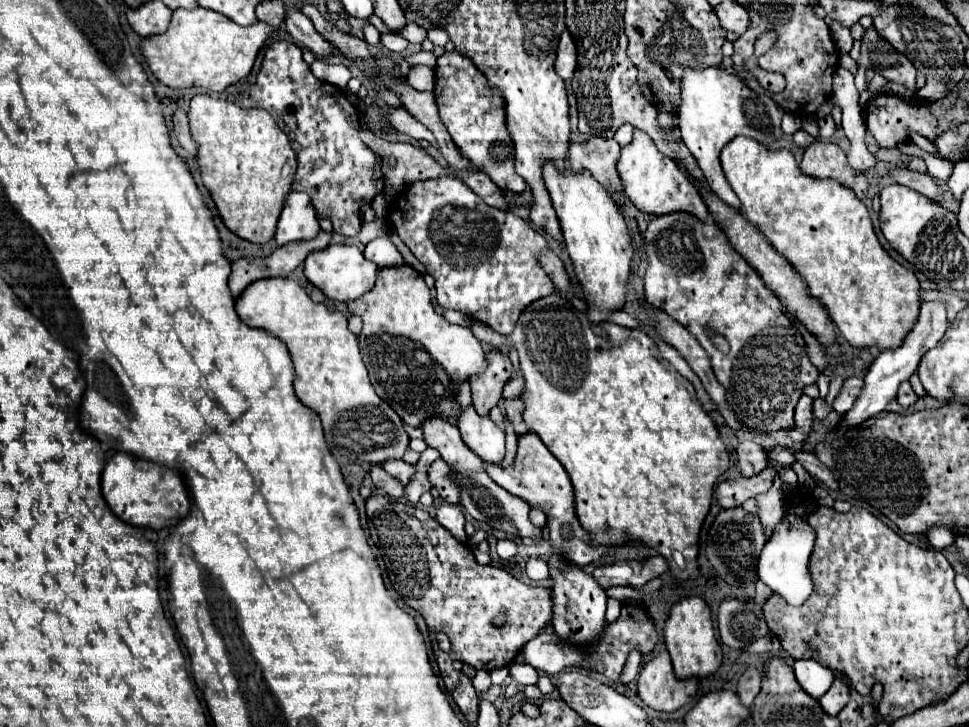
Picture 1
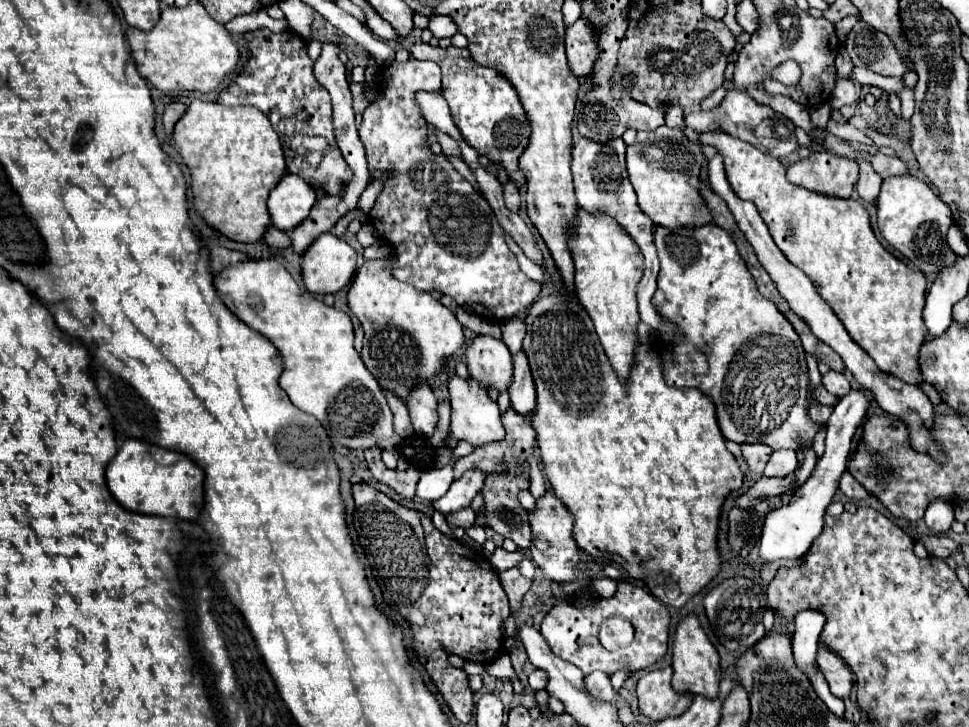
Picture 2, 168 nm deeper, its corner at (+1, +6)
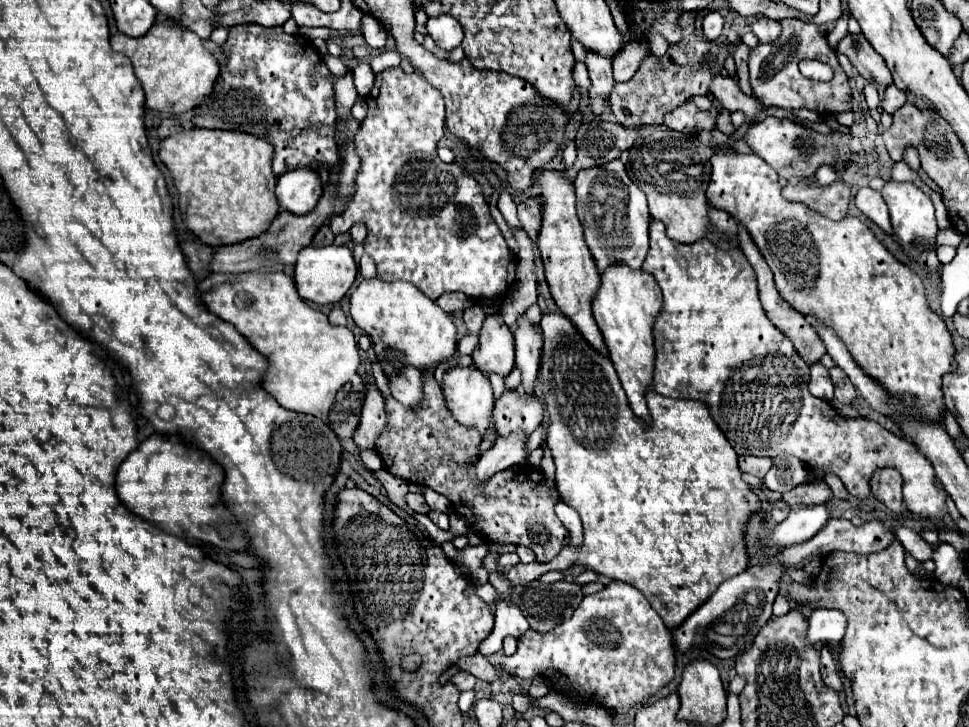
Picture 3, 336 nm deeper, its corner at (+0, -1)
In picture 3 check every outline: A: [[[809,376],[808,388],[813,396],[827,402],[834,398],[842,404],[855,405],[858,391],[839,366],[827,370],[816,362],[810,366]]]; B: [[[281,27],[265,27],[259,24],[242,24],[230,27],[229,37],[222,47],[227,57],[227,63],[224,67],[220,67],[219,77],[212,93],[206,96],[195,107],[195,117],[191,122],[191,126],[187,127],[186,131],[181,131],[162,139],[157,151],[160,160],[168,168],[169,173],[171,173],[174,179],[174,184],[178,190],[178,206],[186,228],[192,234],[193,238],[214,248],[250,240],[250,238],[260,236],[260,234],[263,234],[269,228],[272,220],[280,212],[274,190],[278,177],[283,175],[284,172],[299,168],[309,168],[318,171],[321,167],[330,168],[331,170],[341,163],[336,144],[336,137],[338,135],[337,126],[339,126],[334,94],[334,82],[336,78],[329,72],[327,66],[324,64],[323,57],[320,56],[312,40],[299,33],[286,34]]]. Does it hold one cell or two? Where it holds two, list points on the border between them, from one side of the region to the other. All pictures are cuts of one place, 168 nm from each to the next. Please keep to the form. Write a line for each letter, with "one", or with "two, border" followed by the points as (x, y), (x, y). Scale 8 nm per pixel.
A: two, border (828, 370), (833, 385), (834, 397)
B: two, border (191, 126), (235, 128), (264, 136), (273, 149), (271, 169), (277, 177)

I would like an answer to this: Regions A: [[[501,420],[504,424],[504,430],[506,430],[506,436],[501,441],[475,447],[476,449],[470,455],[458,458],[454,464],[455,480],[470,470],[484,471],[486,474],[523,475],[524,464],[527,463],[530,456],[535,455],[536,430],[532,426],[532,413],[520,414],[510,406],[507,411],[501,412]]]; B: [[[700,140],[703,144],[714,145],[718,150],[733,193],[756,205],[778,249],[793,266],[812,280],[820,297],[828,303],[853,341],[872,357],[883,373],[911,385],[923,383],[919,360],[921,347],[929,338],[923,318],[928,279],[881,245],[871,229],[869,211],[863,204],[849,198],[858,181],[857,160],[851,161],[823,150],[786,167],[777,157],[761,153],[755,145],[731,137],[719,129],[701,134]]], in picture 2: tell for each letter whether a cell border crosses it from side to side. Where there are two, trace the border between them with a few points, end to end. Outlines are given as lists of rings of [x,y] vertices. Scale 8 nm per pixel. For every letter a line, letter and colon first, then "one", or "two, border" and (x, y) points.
A: one
B: two, border (786, 167), (785, 177), (792, 184), (828, 196), (849, 198)

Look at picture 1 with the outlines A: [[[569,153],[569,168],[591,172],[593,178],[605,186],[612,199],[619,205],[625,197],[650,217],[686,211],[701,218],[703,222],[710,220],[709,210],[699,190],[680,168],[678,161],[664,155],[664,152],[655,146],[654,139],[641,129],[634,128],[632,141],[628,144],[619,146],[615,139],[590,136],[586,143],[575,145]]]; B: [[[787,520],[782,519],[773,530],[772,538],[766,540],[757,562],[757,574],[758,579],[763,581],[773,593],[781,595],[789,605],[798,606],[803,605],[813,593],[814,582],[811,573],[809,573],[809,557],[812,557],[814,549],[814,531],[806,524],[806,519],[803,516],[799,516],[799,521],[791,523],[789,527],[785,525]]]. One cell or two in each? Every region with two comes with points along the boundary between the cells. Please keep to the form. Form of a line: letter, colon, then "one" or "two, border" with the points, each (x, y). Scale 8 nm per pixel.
A: two, border (620, 146), (615, 169), (621, 181), (624, 196)
B: one

